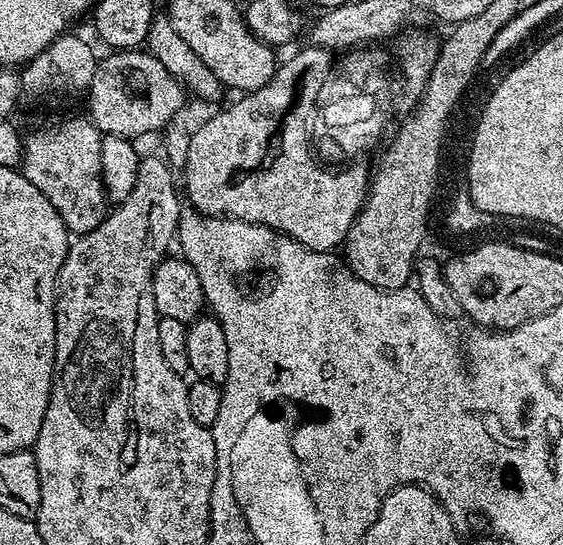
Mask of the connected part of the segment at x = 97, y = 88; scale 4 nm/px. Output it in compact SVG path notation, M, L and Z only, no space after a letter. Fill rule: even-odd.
M145 49L106 52L97 59L88 93L85 95L88 117L101 134L139 140L145 134L165 131L182 110L187 91L165 70L164 65Z

